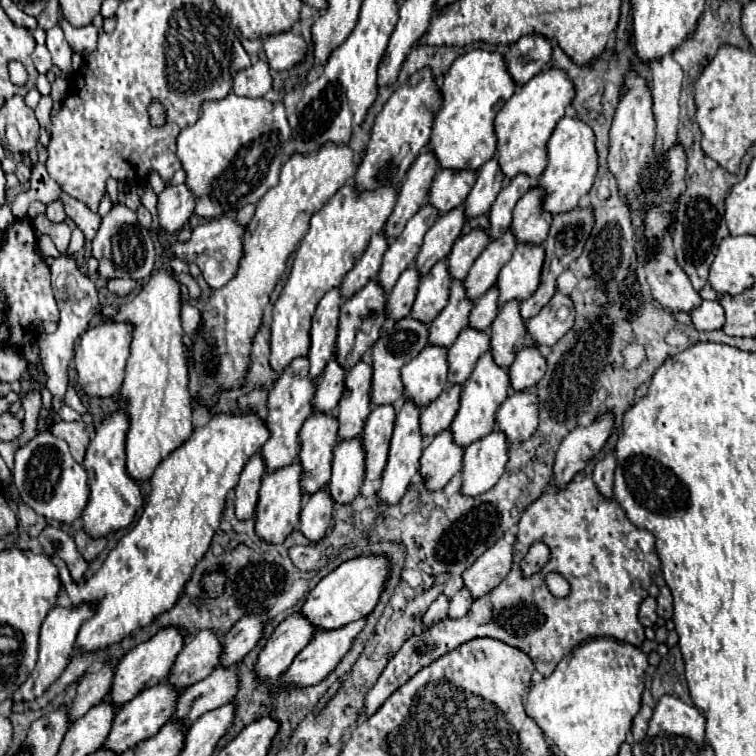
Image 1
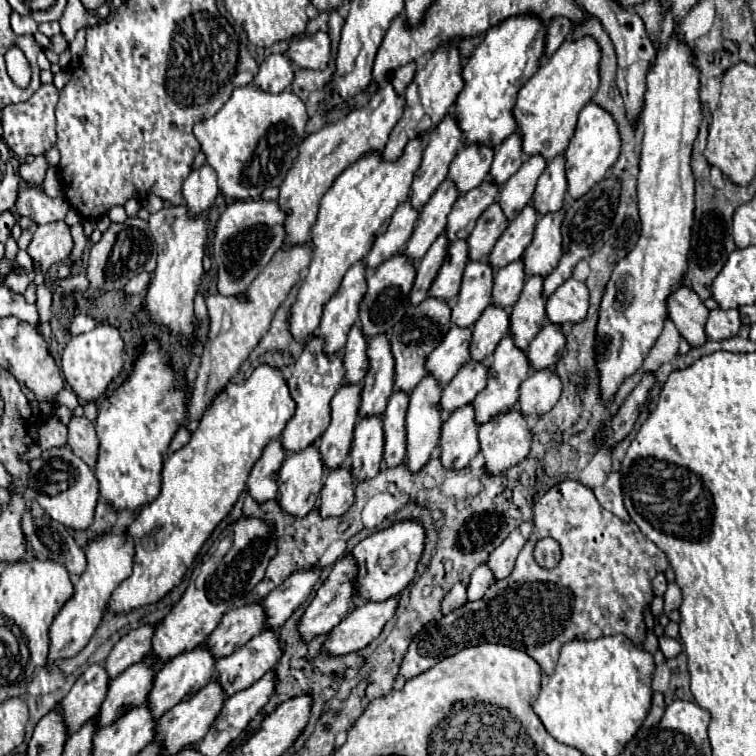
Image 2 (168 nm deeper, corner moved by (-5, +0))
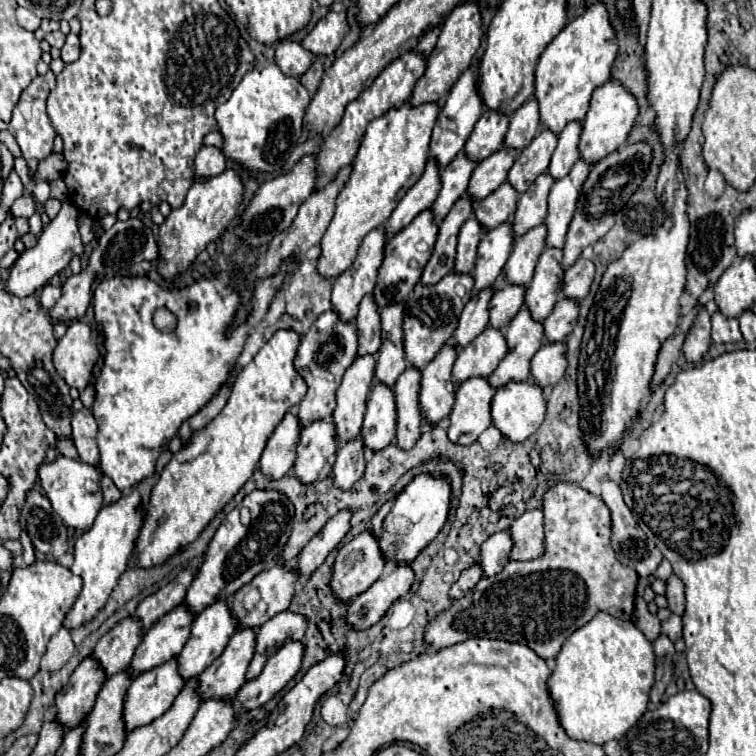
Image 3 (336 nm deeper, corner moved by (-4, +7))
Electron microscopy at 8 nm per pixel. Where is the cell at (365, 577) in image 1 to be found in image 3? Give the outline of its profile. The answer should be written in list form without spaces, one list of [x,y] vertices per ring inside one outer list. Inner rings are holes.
[[[424,472],[418,474],[402,492],[390,498],[372,518],[372,532],[376,538],[380,538],[384,556],[388,560],[398,560],[400,564],[412,562],[446,524],[450,512],[450,496],[452,488],[448,476],[432,476],[430,472]]]

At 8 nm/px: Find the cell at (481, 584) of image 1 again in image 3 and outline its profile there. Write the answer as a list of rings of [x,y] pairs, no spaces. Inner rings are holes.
[[[528,510],[516,518],[512,530],[512,560],[534,560],[544,554],[544,514],[542,510]]]

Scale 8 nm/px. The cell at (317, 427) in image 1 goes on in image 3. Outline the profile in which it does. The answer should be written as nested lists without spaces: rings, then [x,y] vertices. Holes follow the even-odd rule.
[[[364,354],[356,358],[356,362],[346,370],[342,378],[336,394],[338,406],[332,414],[336,422],[336,436],[340,438],[340,442],[348,442],[360,436],[368,392],[374,384],[374,368],[376,358],[372,354]]]

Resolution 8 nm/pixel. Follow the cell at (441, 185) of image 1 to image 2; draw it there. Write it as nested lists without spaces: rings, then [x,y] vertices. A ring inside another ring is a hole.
[[[467,145],[455,155],[447,177],[455,183],[459,193],[467,193],[483,183],[483,179],[489,175],[491,161],[493,149],[483,145]]]

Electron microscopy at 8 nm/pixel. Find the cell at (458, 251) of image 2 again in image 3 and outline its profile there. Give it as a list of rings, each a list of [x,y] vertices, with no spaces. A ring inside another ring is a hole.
[[[474,216],[464,222],[464,226],[460,228],[460,236],[458,236],[458,254],[456,254],[456,266],[454,266],[456,272],[470,274],[474,270],[478,236],[482,234],[484,234],[484,228]]]

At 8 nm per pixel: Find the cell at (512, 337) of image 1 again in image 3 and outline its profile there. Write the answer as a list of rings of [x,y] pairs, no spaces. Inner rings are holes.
[[[546,248],[536,264],[534,278],[526,292],[526,306],[532,310],[532,318],[544,320],[554,304],[562,298],[562,250]]]

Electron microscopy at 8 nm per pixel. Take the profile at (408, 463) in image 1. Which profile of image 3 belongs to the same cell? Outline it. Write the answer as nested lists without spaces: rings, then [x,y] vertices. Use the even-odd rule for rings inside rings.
[[[444,344],[436,358],[422,370],[420,406],[424,410],[424,420],[430,424],[440,422],[450,414],[454,406],[456,386],[452,382],[452,366],[458,356],[456,344]]]

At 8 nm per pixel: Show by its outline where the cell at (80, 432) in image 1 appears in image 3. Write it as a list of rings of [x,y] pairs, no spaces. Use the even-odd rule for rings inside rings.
[[[88,408],[74,412],[72,418],[72,440],[78,450],[78,456],[82,462],[98,466],[100,454],[98,454],[98,444],[96,444],[96,434],[98,434],[98,424]]]

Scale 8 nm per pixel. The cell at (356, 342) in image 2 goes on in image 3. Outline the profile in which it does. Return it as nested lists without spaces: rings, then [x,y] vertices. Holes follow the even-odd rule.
[[[368,294],[360,302],[360,310],[356,316],[358,326],[358,354],[374,354],[380,350],[382,342],[382,326],[380,326],[380,312],[378,304],[374,302],[374,296]]]

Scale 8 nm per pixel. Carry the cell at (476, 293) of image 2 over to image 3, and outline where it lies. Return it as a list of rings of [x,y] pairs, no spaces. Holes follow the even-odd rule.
[[[502,222],[496,228],[486,230],[480,246],[478,258],[474,266],[474,290],[482,290],[494,284],[498,274],[502,272],[510,252],[514,248],[514,230],[510,222]]]

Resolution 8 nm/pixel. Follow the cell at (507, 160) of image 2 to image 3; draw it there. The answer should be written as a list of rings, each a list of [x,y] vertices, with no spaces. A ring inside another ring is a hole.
[[[532,96],[528,102],[524,102],[512,116],[510,116],[510,128],[504,140],[504,146],[512,146],[516,150],[524,150],[532,138],[536,136],[536,130],[540,130],[540,112],[538,112],[538,100]]]

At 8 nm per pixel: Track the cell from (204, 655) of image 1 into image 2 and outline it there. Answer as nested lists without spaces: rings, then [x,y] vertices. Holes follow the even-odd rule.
[[[247,603],[227,611],[215,631],[207,637],[205,647],[215,659],[227,657],[241,649],[251,637],[263,631],[263,609],[261,603]]]

